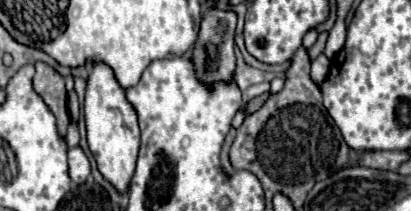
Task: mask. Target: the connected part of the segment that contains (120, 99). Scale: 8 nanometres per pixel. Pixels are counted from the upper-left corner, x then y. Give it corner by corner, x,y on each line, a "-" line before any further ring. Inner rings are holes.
92,64
92,74
86,84
86,130
88,130
88,146
92,156
96,158
98,170
120,194
126,194
130,188
130,180
136,166
136,156
140,148
140,128
136,120
136,112
128,104
124,90
116,84
112,70
106,64

